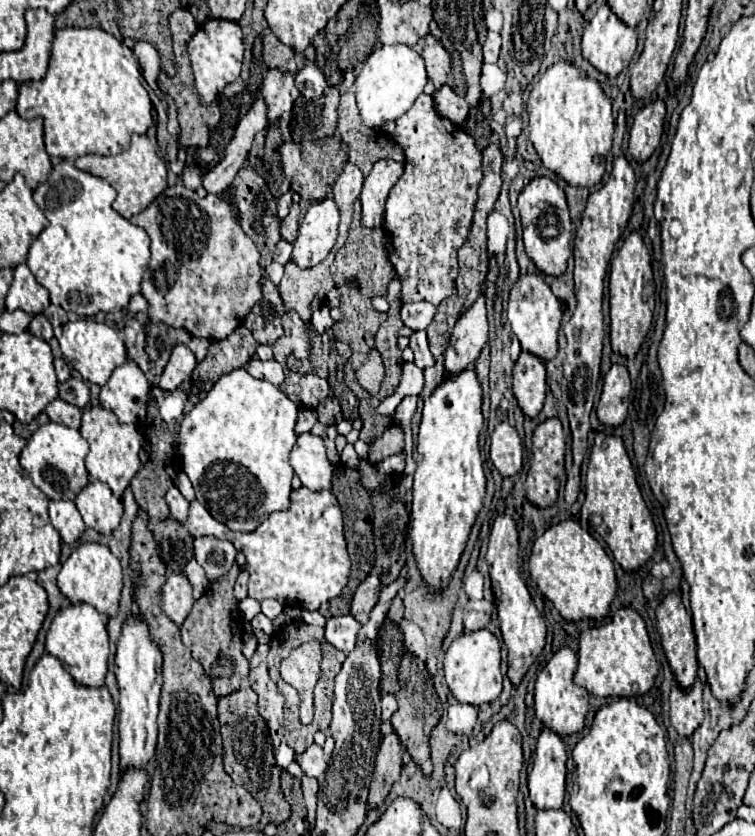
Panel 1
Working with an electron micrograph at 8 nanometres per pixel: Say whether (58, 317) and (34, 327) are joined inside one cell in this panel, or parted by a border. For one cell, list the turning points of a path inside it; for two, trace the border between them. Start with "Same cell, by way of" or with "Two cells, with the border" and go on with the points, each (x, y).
Two cells, with the border (43, 313), (44, 316), (46, 316), (46, 318), (50, 320), (53, 326), (54, 338)

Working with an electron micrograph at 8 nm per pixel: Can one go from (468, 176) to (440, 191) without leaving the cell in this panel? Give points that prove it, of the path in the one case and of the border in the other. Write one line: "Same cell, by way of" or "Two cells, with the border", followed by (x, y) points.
Same cell, by way of (464, 178)

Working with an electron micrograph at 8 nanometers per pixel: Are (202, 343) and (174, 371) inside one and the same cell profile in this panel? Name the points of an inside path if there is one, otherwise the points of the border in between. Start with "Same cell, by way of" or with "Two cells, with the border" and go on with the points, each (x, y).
Two cells, with the border (188, 345), (188, 347), (191, 349), (191, 352), (193, 352), (193, 354), (195, 355), (195, 358), (197, 359), (198, 363)

